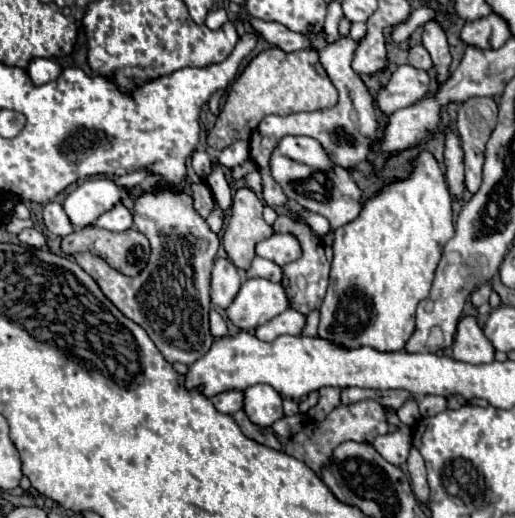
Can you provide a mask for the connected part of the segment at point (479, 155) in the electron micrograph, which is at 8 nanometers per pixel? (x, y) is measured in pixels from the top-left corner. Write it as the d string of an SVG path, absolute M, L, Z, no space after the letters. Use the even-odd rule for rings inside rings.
M470 98L458 108L456 128L464 150L464 182L474 194L482 184L484 148L496 126L498 104L492 98Z

